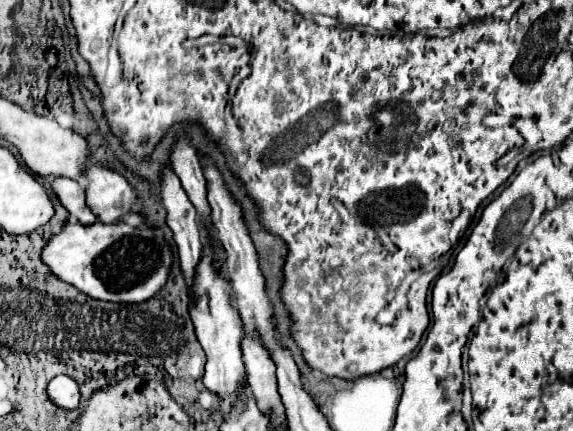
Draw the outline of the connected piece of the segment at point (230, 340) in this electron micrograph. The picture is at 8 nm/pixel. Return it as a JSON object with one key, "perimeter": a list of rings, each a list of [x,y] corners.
{"perimeter":[[[205,252],[203,264],[199,264],[199,308],[191,314],[195,324],[195,334],[207,354],[203,384],[221,400],[221,410],[227,414],[239,402],[239,388],[245,384],[243,360],[239,352],[239,340],[243,336],[241,316],[231,306],[231,292],[227,292],[229,282],[219,280],[215,272],[211,272],[211,252]]]}

